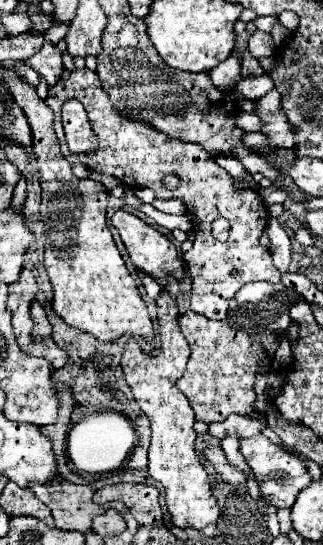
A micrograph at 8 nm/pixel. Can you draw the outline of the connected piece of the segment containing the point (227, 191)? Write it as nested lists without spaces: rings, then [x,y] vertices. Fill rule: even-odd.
[[[88,68],[72,72],[68,76],[68,80],[62,82],[62,98],[76,98],[78,102],[82,102],[82,106],[86,108],[88,120],[92,124],[92,130],[100,140],[98,148],[108,150],[108,166],[96,166],[94,168],[96,172],[110,174],[110,176],[118,178],[128,188],[152,188],[157,199],[179,198],[184,202],[186,212],[192,216],[192,224],[194,224],[192,230],[194,230],[194,236],[196,236],[194,238],[194,248],[190,252],[182,254],[182,258],[184,258],[184,262],[188,266],[188,274],[192,278],[192,310],[196,314],[202,314],[202,316],[206,316],[210,320],[224,320],[226,312],[228,312],[228,302],[232,300],[232,296],[244,284],[248,284],[248,282],[272,282],[272,284],[278,284],[280,282],[280,272],[276,270],[268,248],[260,246],[260,242],[258,242],[260,234],[264,232],[264,228],[268,224],[268,212],[266,212],[266,206],[264,206],[264,202],[262,202],[262,198],[260,198],[260,194],[256,190],[236,192],[234,186],[232,186],[232,176],[224,168],[220,168],[216,164],[216,160],[202,146],[170,138],[168,134],[162,134],[162,132],[150,128],[148,124],[134,122],[134,120],[122,116],[118,110],[112,108],[108,94],[100,86],[98,74],[88,70]],[[166,174],[178,174],[182,184],[174,191],[167,190],[162,186],[162,178]],[[216,218],[226,218],[230,222],[230,226],[232,226],[230,238],[226,242],[214,240],[211,226]],[[232,270],[238,270],[238,276],[232,276]]]

